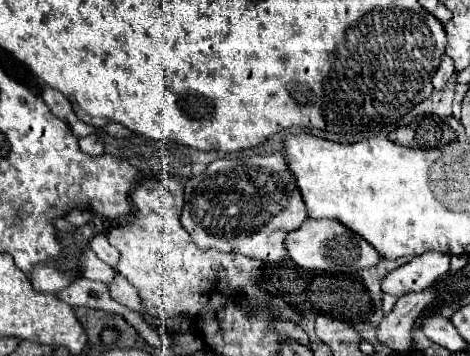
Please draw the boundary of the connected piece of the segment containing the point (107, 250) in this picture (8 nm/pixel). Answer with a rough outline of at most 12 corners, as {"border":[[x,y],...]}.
{"border":[[103,234],[91,240],[93,250],[109,266],[117,266],[121,254]]}

